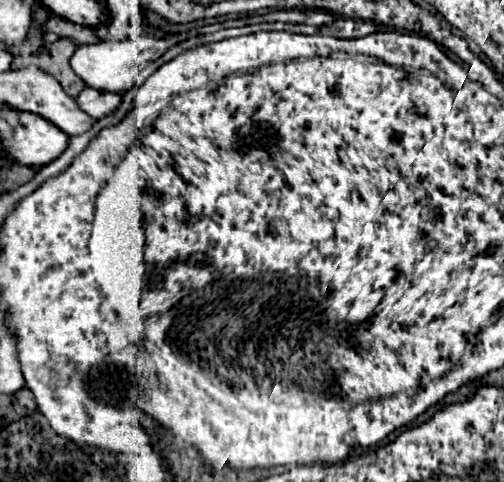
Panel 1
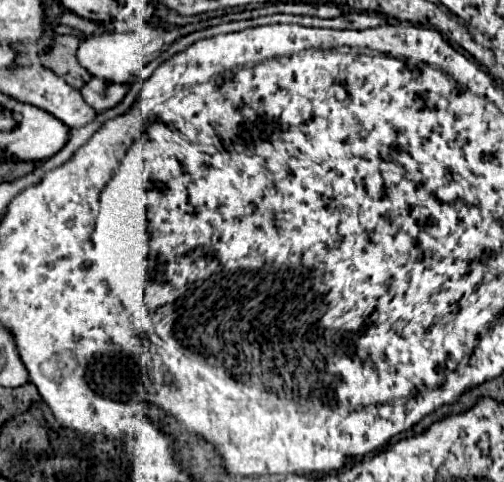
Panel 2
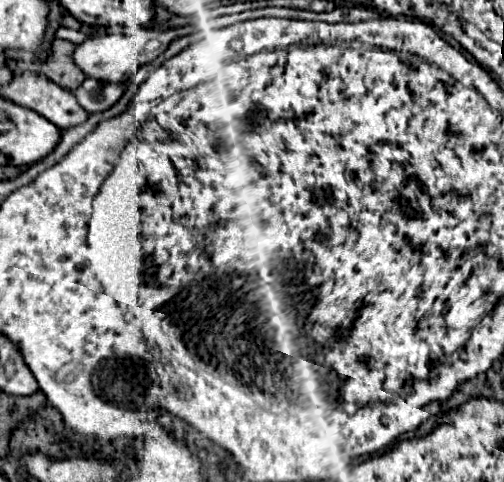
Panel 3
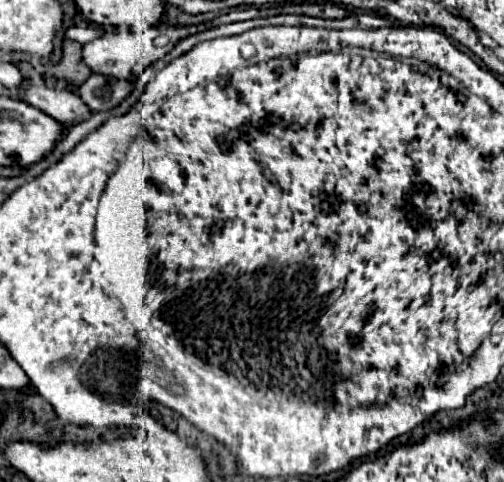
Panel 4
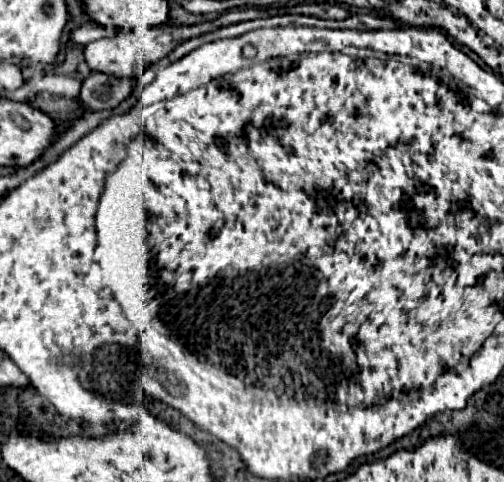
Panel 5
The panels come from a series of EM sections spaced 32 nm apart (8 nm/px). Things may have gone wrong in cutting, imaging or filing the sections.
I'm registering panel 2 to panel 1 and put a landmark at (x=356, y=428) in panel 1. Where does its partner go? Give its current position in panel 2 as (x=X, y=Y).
(x=352, y=436)

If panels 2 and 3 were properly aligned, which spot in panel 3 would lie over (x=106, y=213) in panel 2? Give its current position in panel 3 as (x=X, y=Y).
(x=100, y=215)

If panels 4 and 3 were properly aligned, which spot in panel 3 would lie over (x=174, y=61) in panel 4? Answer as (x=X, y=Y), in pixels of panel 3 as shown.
(x=168, y=63)

